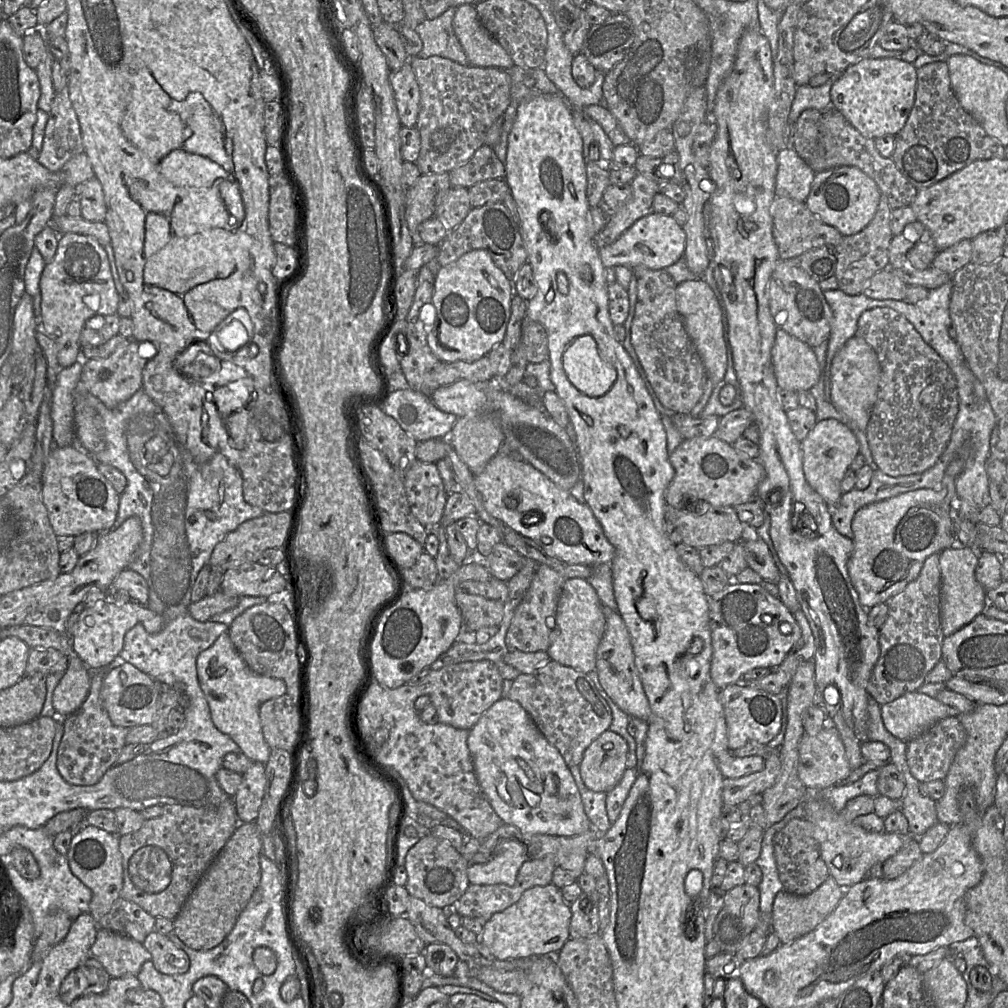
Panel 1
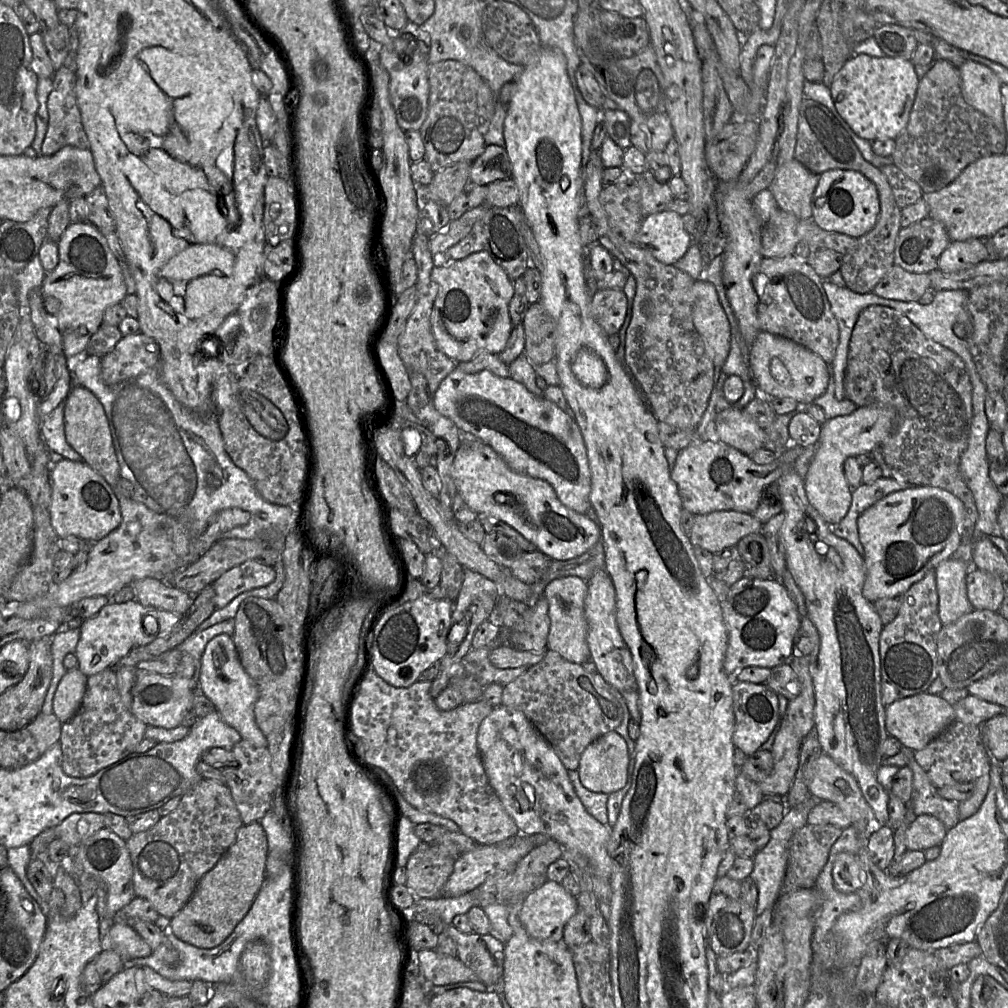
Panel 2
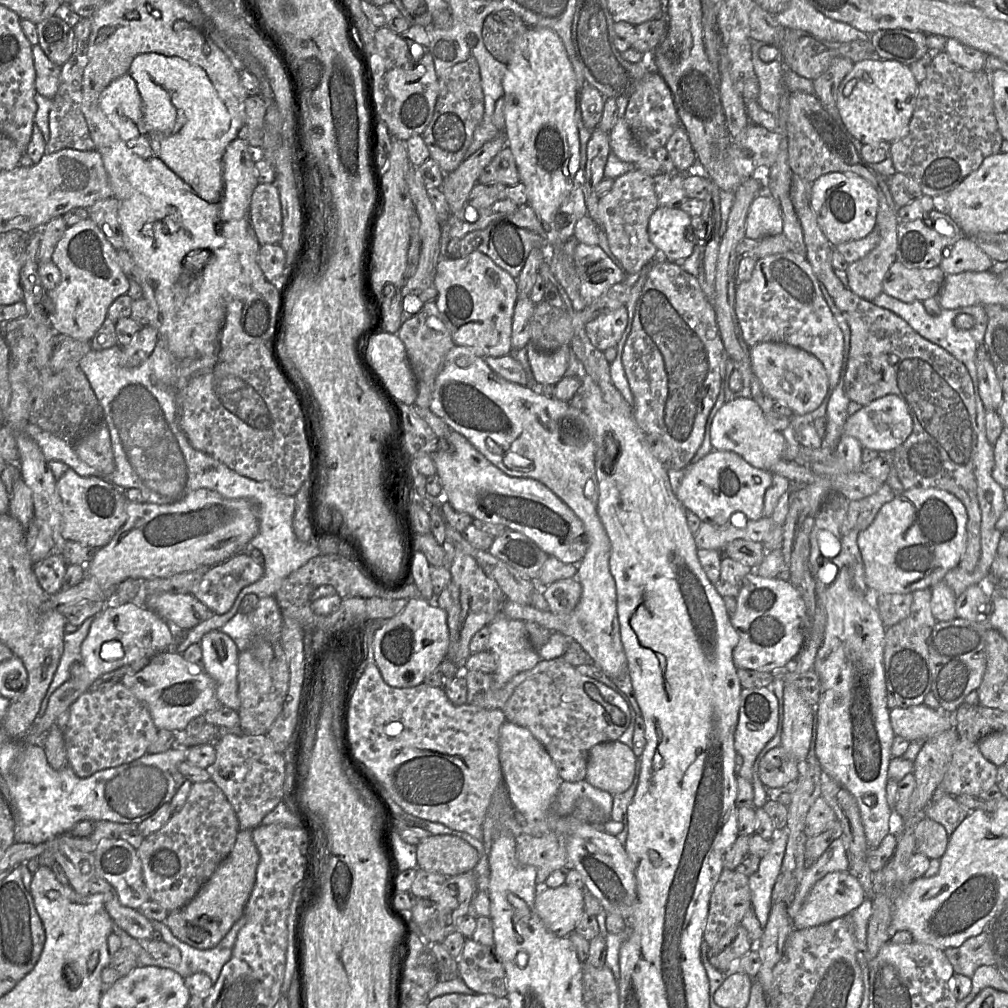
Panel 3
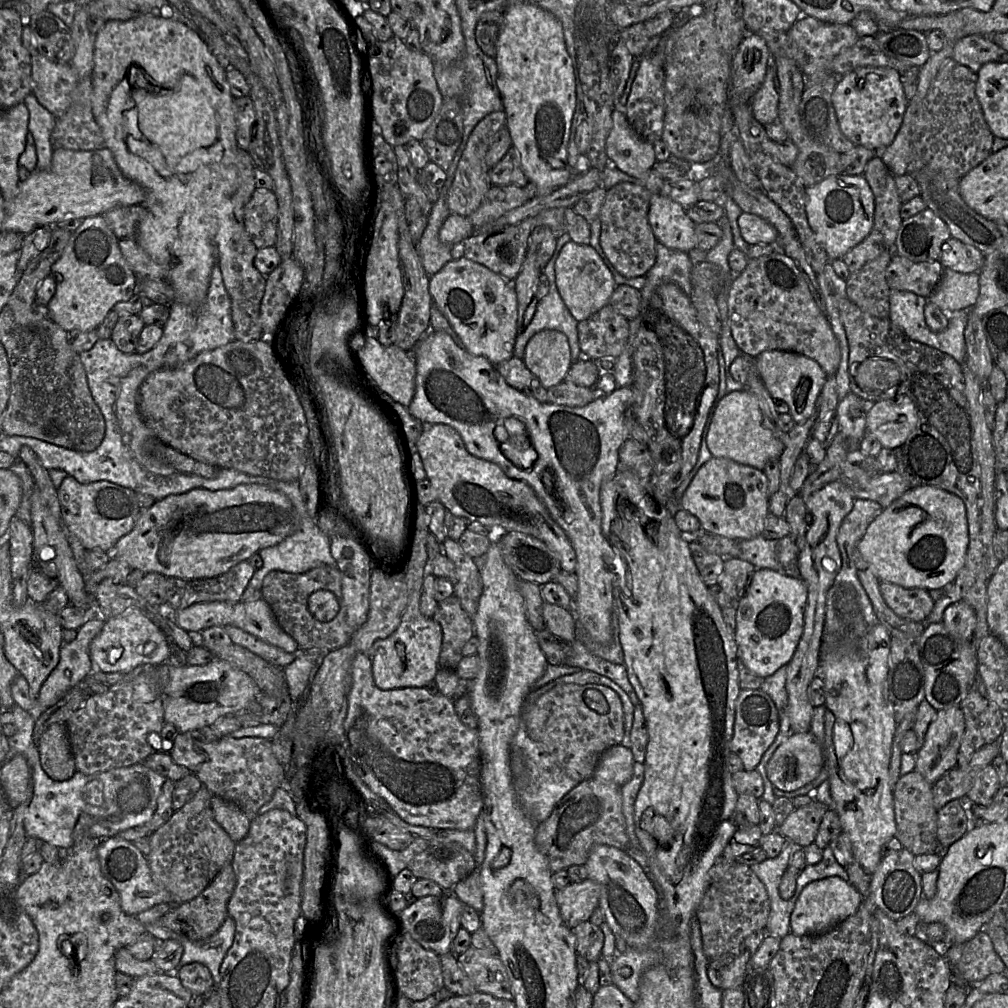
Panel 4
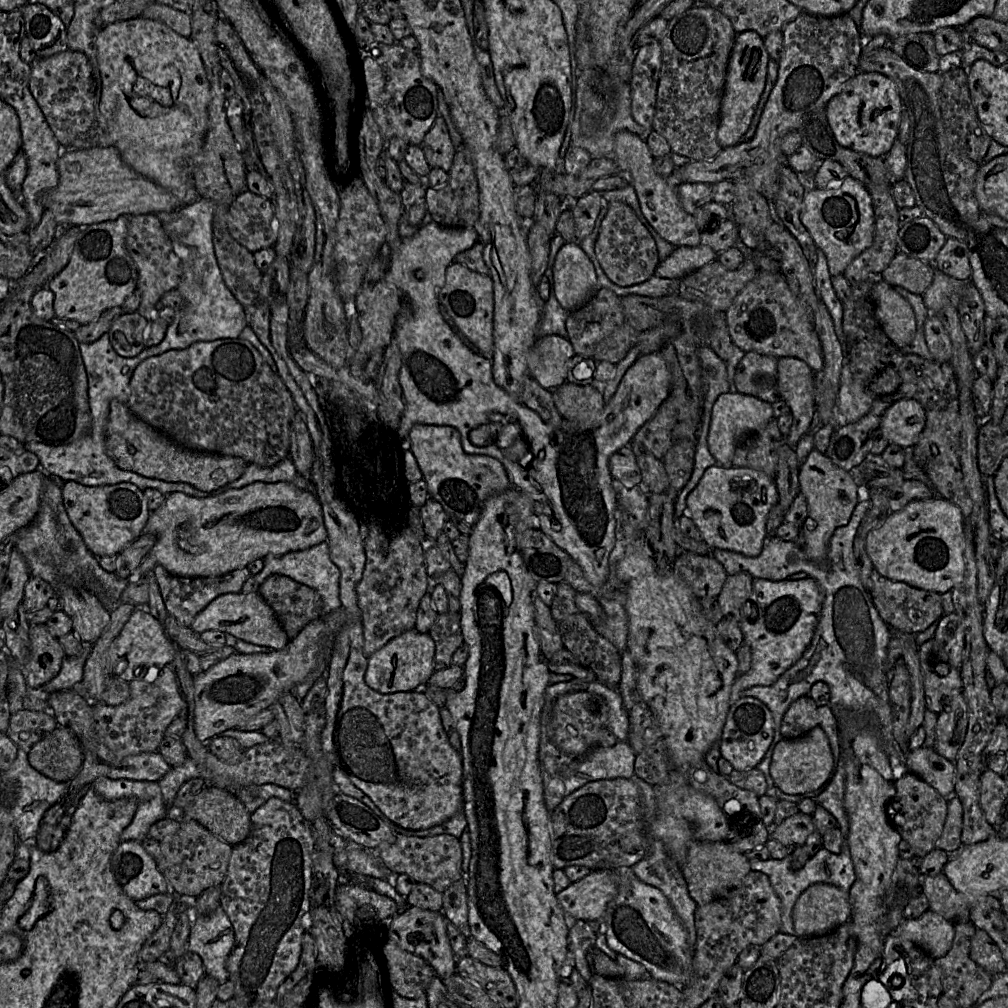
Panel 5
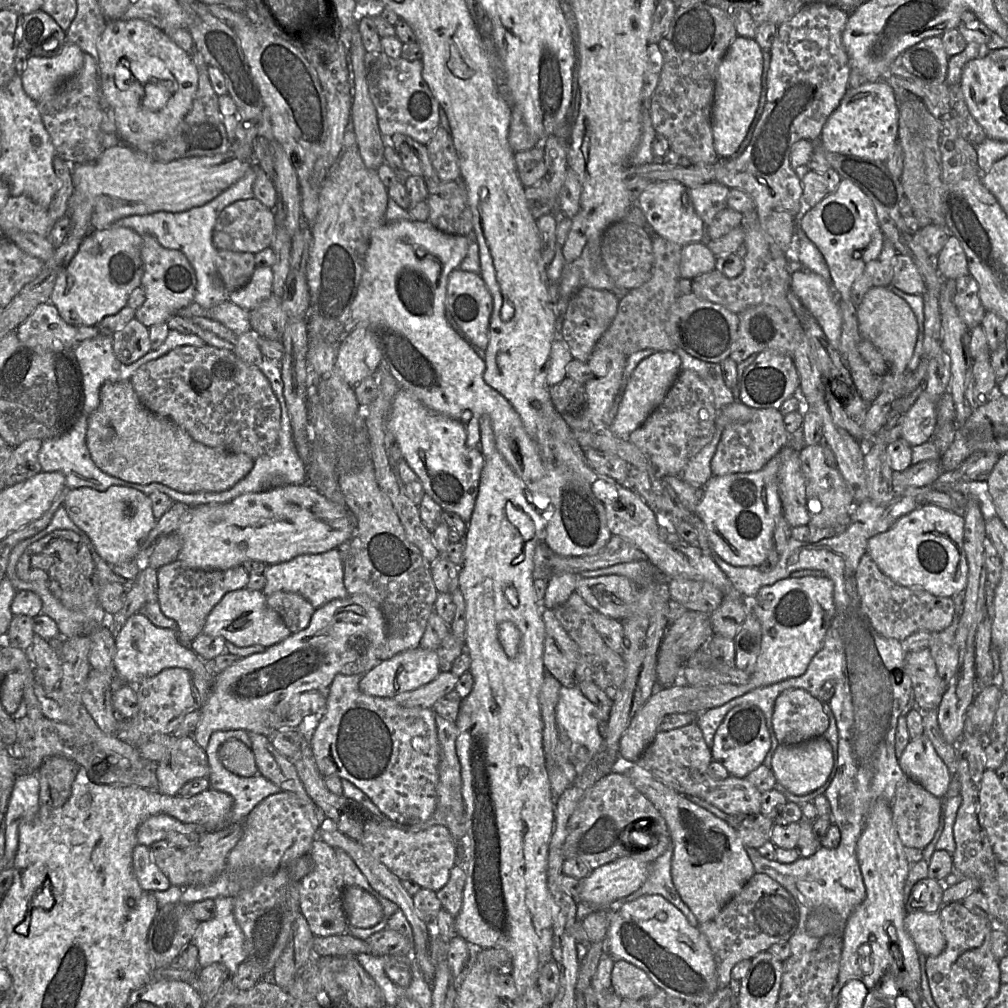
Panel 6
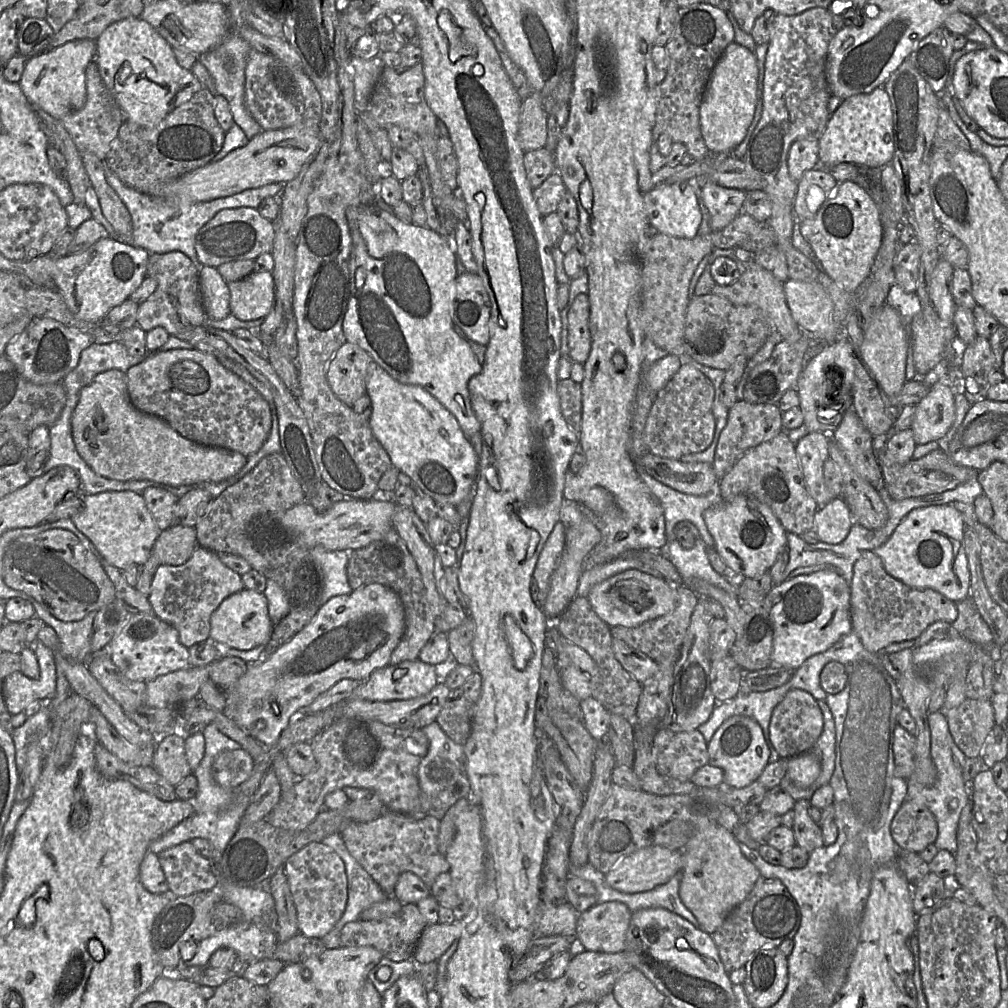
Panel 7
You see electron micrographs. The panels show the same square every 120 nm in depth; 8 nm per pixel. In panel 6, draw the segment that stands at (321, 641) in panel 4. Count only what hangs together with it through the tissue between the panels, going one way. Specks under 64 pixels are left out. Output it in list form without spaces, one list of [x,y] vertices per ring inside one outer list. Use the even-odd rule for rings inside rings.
[[[277,591],[267,596],[267,605],[282,617],[292,634],[304,630],[316,610],[300,594],[287,591]]]

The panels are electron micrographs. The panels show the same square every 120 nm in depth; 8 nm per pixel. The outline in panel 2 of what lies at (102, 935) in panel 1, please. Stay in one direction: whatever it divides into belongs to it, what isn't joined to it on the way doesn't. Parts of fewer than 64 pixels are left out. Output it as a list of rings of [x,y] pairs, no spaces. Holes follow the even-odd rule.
[[[114,923],[102,938],[102,949],[116,952],[124,962],[145,958],[153,953],[151,947],[127,924]]]

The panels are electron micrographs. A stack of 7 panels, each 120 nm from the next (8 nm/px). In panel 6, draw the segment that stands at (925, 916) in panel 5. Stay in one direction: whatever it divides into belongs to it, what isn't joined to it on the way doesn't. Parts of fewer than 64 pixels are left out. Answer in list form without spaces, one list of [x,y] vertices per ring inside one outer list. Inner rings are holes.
[[[908,912],[904,923],[919,953],[930,957],[943,952],[946,940],[939,912]]]

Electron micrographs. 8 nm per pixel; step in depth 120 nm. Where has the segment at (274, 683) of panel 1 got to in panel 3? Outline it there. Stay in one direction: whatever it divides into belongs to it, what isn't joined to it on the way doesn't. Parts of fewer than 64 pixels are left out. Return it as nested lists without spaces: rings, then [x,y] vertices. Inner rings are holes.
[[[219,630],[206,633],[199,643],[202,649],[204,671],[216,686],[219,702],[238,711],[240,700],[237,683],[237,660],[239,651],[234,641]]]

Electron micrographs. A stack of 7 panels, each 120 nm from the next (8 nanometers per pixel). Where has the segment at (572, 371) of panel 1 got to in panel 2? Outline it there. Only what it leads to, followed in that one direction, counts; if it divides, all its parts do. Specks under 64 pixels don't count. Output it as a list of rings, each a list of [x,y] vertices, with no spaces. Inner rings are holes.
[[[588,348],[578,351],[572,363],[572,371],[583,385],[590,388],[601,388],[608,379],[603,361]]]

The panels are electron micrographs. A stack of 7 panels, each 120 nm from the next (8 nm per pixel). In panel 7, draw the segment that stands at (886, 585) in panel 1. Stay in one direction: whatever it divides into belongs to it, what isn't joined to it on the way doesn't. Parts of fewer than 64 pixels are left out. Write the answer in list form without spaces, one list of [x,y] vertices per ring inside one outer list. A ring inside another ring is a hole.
[[[950,504],[932,505],[910,511],[887,541],[873,552],[881,559],[886,572],[909,587],[932,589],[953,602],[964,600],[970,592],[970,572],[964,548],[965,523]]]

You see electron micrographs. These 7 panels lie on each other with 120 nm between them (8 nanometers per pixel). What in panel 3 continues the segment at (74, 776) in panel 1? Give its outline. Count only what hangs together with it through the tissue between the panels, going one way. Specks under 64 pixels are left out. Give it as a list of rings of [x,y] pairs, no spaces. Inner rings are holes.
[[[121,682],[107,689],[84,692],[69,706],[68,711],[69,720],[64,728],[68,764],[80,778],[90,777],[98,771],[142,757],[158,733],[147,707]]]

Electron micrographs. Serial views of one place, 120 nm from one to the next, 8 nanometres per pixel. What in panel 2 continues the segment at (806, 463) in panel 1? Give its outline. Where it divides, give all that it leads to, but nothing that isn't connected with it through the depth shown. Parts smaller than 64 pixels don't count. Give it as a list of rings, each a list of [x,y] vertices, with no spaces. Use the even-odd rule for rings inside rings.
[[[861,406],[849,415],[837,416],[821,424],[818,441],[812,445],[815,453],[804,478],[804,490],[809,503],[828,524],[839,523],[851,504],[852,488],[844,476],[844,461],[881,447],[895,429],[896,416],[892,406]]]

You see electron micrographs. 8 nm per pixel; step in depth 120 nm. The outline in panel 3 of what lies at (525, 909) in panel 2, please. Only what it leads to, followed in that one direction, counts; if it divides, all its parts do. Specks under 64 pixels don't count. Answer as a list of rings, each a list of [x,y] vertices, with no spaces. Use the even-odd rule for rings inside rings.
[[[566,884],[557,888],[543,885],[535,897],[534,907],[549,931],[558,937],[567,937],[585,911],[584,888]]]

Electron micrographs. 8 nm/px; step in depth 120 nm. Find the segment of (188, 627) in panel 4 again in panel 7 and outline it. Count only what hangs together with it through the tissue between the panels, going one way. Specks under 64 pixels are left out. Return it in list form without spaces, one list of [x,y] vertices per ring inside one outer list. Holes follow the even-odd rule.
[[[243,589],[230,595],[210,617],[210,639],[220,648],[251,650],[266,645],[272,636],[274,625],[268,615],[268,602],[263,592]]]

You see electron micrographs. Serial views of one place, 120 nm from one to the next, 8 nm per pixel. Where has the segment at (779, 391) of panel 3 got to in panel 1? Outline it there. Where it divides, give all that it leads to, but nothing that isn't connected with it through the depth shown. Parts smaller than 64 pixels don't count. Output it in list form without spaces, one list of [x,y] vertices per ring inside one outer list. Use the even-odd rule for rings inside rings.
[[[780,329],[771,350],[771,363],[780,389],[809,390],[821,376],[813,348]]]

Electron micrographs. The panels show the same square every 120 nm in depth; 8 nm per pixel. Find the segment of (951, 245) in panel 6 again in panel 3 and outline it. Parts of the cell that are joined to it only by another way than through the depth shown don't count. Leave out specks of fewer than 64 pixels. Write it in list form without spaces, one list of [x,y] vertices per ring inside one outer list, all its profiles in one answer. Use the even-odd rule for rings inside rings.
[[[962,237],[945,253],[939,267],[946,275],[990,271],[992,259],[970,237]]]

